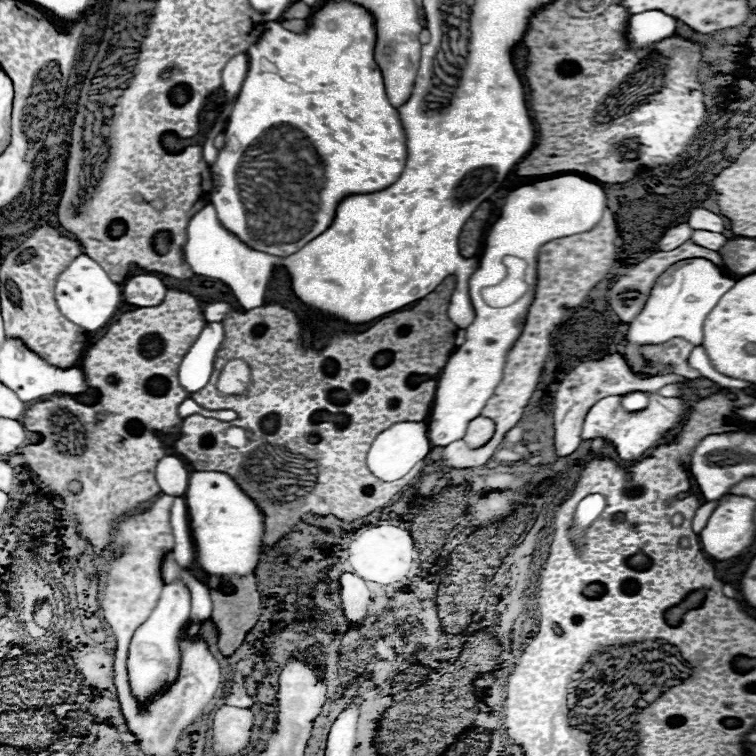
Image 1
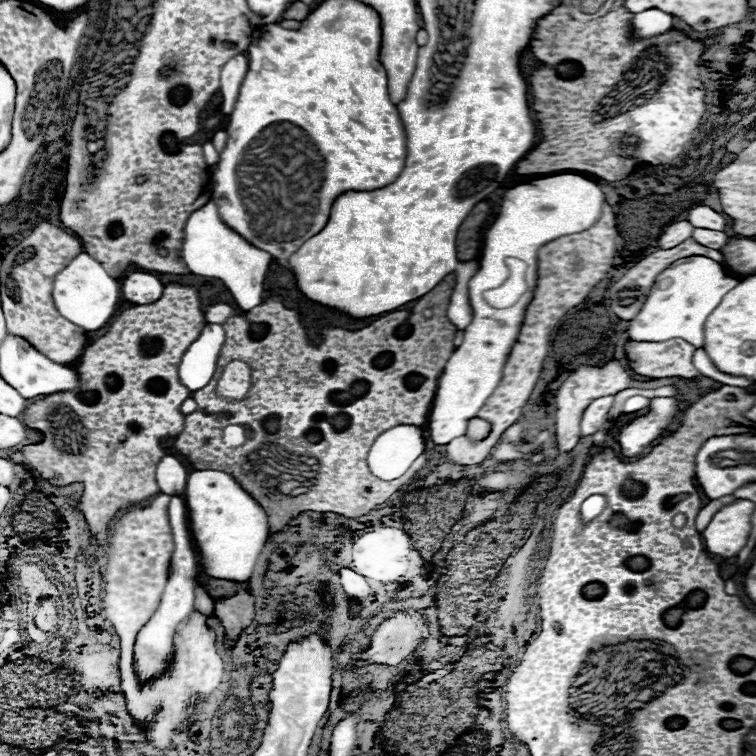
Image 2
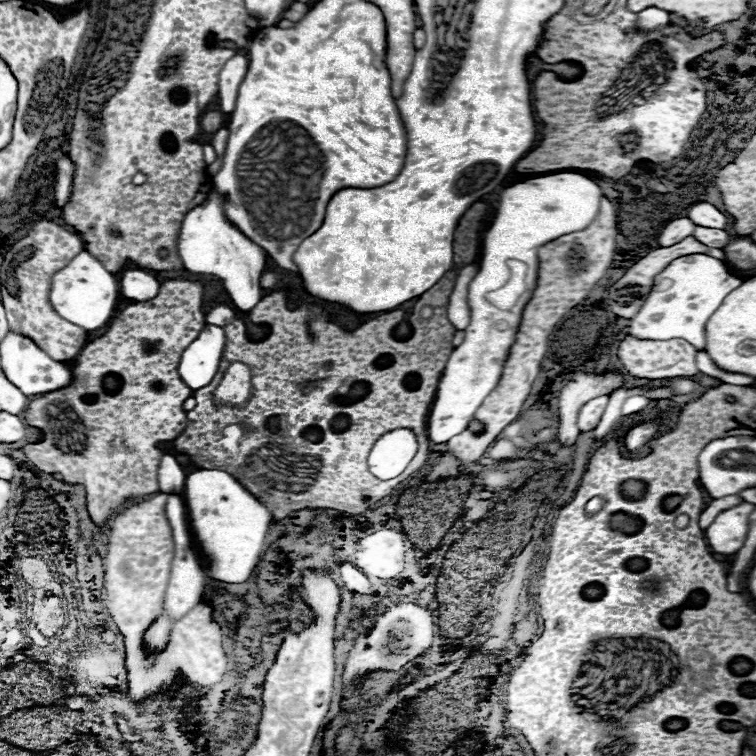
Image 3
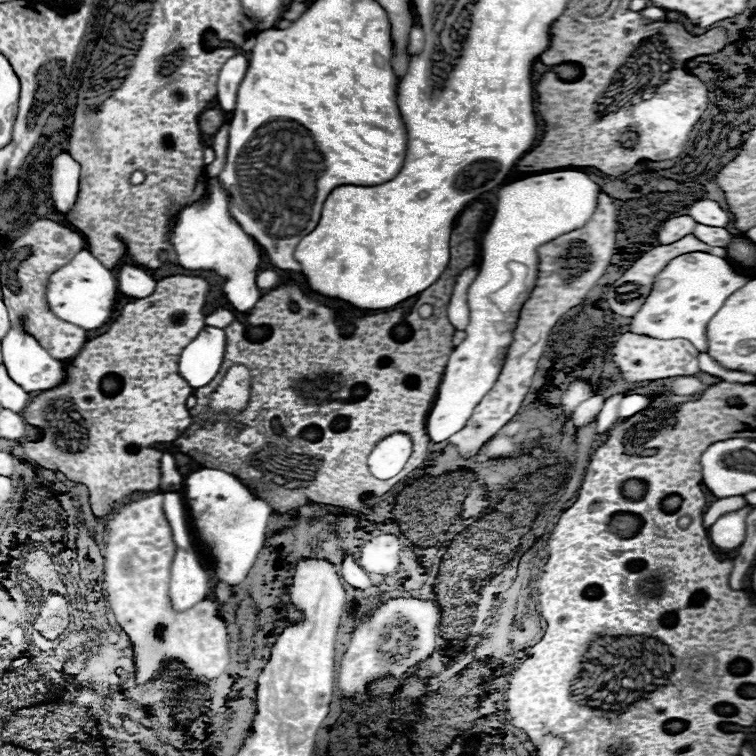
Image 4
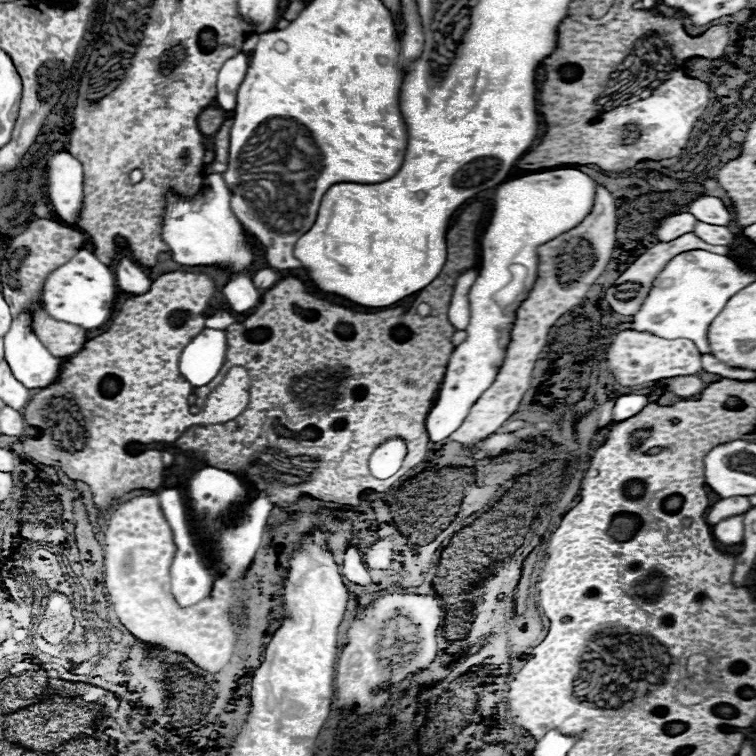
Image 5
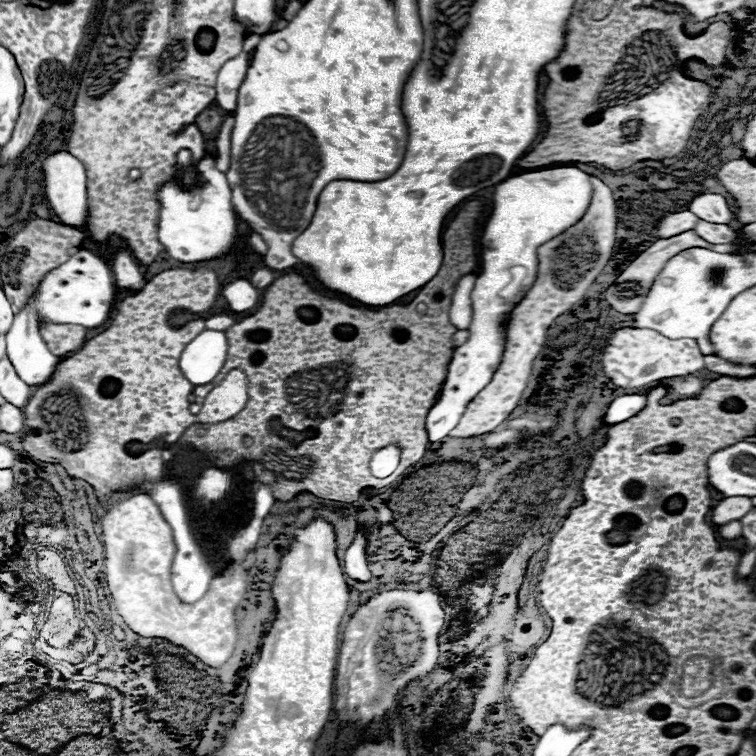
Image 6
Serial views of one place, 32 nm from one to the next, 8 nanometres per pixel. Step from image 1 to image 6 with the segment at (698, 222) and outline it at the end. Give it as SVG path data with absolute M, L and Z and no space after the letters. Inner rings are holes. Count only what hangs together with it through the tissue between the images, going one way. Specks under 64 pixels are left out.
M700 194L690 202L688 208L698 218L712 224L728 224L734 218L734 214L726 204L726 198L720 194Z

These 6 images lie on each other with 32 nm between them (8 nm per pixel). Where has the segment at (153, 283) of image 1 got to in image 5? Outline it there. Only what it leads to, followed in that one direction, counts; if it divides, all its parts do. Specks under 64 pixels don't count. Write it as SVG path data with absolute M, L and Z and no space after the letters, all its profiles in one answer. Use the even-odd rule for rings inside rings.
M122 256L114 264L114 272L116 272L118 288L126 294L140 296L140 294L146 294L152 286L152 280L148 278L148 274L130 256Z

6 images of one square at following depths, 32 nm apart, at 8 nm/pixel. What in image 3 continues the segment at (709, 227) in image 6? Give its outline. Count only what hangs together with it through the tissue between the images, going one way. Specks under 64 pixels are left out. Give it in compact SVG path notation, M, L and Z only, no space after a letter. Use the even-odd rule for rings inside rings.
M696 228L692 234L698 242L710 246L710 248L724 248L730 242L728 232L724 230L710 230L710 228Z

